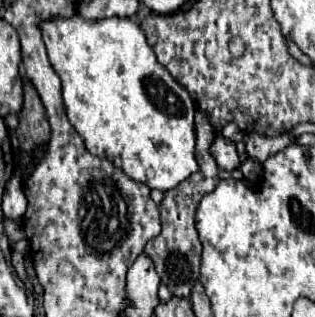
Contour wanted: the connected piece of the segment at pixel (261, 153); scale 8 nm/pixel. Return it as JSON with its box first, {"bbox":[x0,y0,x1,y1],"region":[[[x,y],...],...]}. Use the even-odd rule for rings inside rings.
{"bbox":[245,134,297,164],"region":[[[247,134],[245,136],[245,148],[247,148],[247,156],[259,164],[263,164],[269,156],[273,156],[275,152],[287,148],[291,142],[295,142],[297,136],[289,136],[289,134],[281,134],[275,138],[265,138],[259,134]]]}

